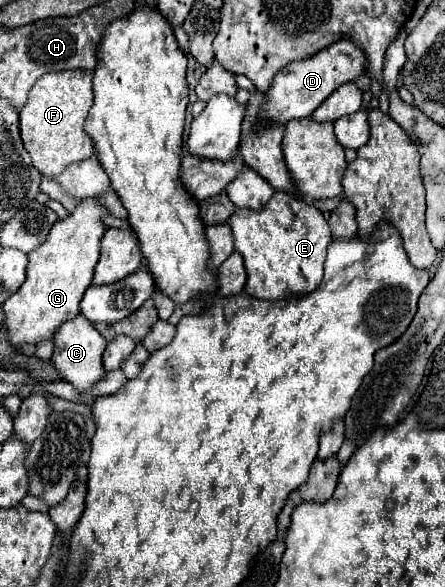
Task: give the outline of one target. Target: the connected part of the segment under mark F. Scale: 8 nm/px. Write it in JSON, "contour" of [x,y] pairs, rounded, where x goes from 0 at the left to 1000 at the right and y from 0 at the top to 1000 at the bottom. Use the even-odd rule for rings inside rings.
{"contour":[[[155,118],[106,124],[83,135],[65,155],[65,169],[43,189],[43,220],[56,254],[92,298],[128,302],[151,281],[200,271],[209,254],[204,233],[191,227],[187,210],[209,179],[209,121]]]}

